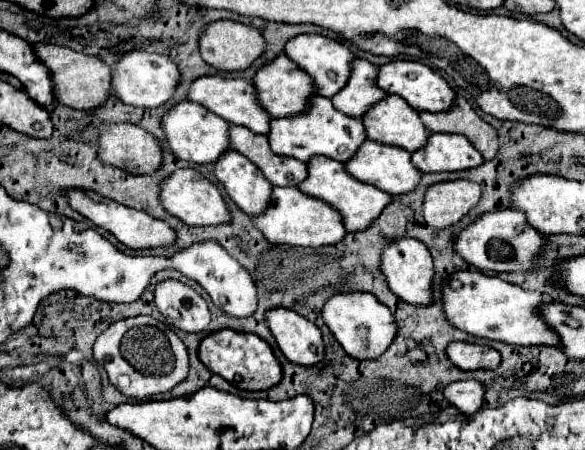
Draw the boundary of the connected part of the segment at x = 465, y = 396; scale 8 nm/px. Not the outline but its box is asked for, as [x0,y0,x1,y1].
[444,381,484,415]

